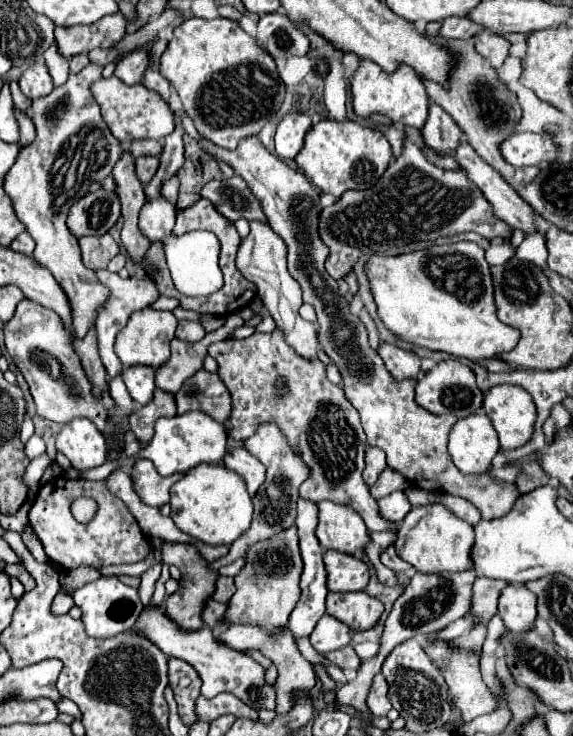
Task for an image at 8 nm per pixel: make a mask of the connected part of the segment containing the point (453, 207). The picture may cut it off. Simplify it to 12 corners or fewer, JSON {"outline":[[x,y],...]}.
{"outline":[[408,137],[372,189],[324,207],[326,269],[476,231],[512,237],[464,171]]}

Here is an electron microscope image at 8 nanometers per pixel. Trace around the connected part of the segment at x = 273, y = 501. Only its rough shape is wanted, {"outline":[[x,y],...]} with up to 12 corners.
{"outline":[[274,423],[260,425],[244,447],[266,465],[254,495],[250,529],[218,571],[248,547],[296,523],[306,465]]}

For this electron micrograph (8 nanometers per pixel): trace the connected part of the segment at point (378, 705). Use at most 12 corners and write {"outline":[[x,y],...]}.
{"outline":[[382,673],[374,677],[368,707],[376,717],[392,709],[388,683]]}

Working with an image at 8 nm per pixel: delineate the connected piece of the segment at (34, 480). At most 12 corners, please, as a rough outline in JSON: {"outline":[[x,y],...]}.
{"outline":[[44,453],[30,461],[24,473],[28,499],[34,501],[40,477],[52,459]]}

